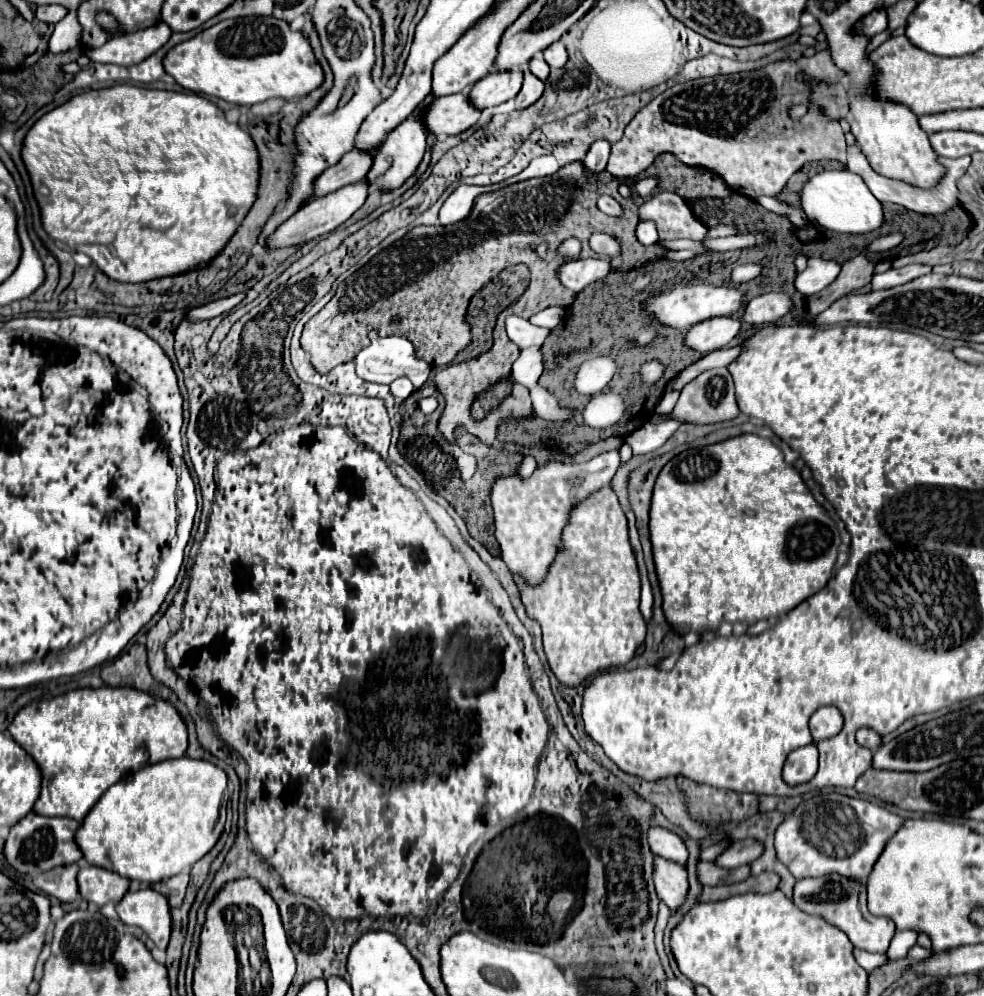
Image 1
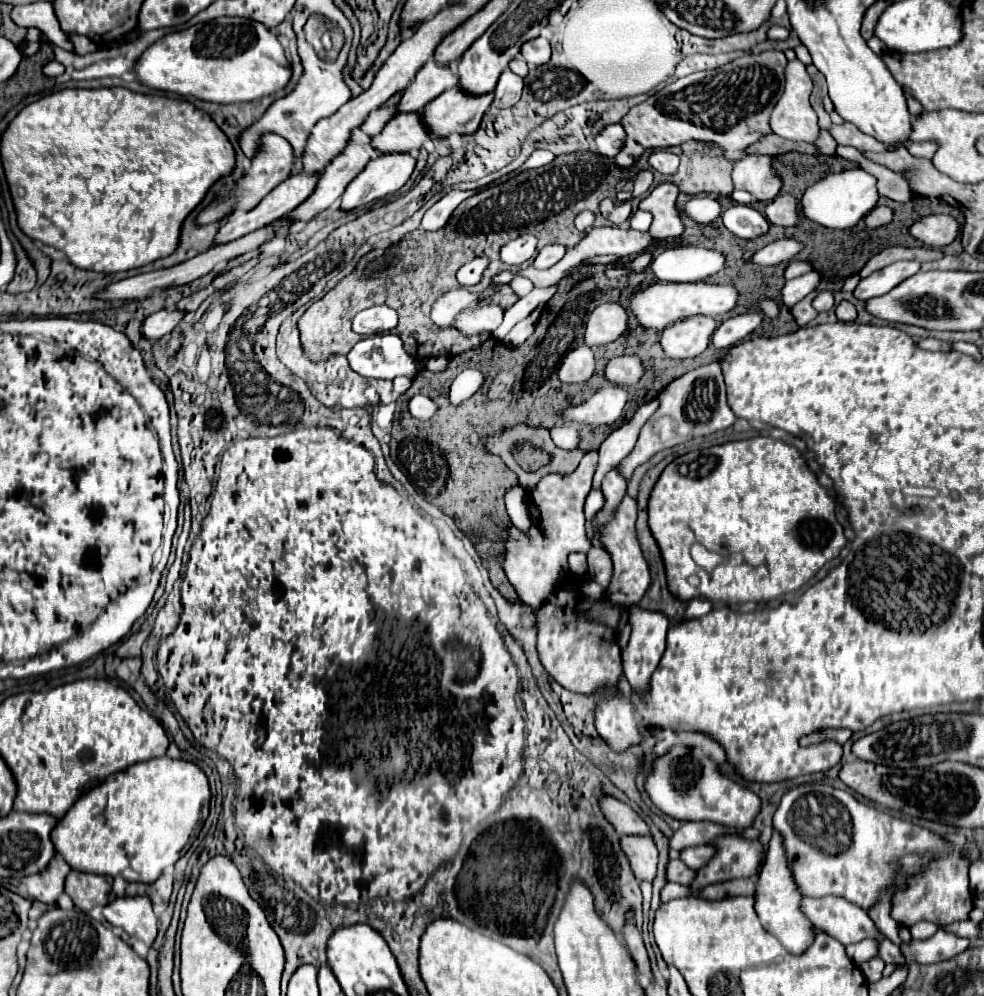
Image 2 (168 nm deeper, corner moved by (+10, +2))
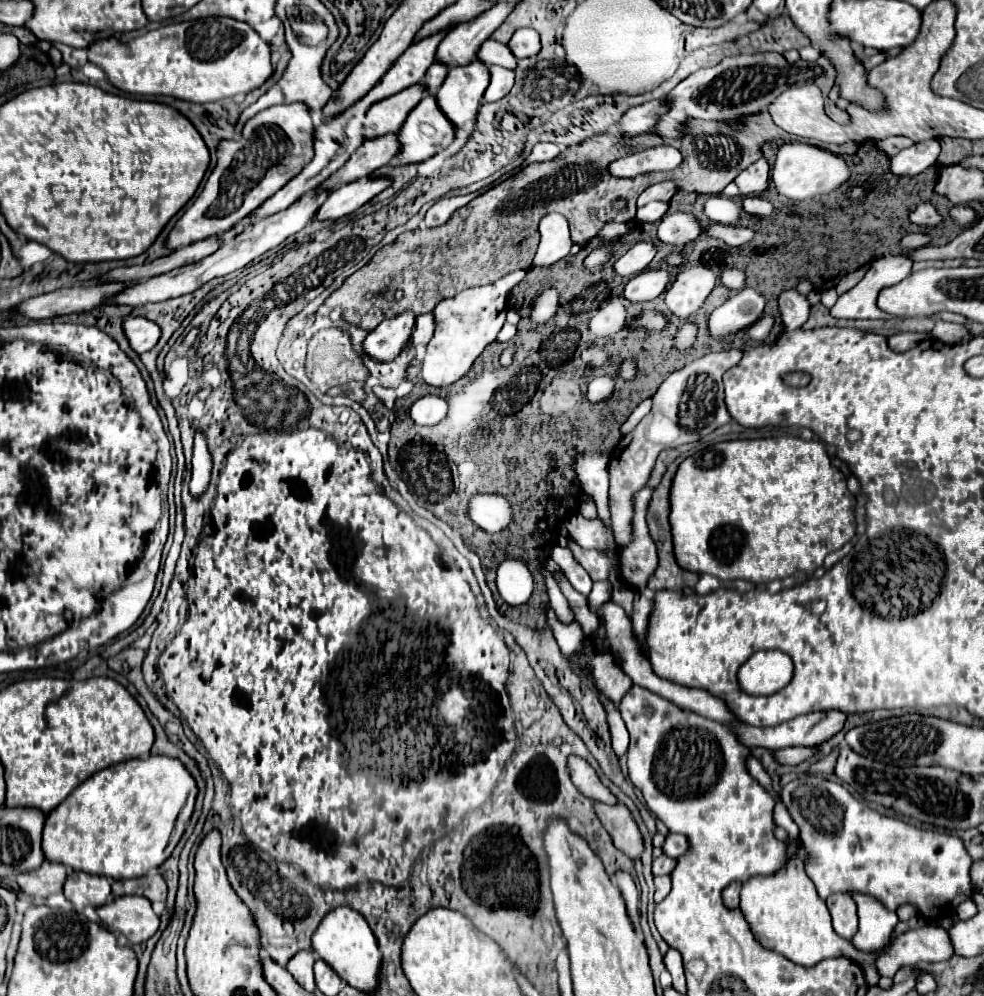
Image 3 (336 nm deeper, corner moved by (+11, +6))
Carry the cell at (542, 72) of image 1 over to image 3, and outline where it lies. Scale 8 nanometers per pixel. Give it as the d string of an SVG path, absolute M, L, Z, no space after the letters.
M493 39L485 41L485 45L481 45L477 57L487 65L499 65L499 67L507 67L507 69L517 67L517 59L509 51L509 47L503 43L497 43Z

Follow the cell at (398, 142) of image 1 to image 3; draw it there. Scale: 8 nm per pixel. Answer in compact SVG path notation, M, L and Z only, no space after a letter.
M369 175L361 181L341 185L339 189L329 193L327 201L319 207L315 217L335 221L335 219L341 219L345 215L351 215L353 211L357 211L359 207L369 203L375 195L379 195L381 191L391 187L391 183L393 181L389 177L371 177Z

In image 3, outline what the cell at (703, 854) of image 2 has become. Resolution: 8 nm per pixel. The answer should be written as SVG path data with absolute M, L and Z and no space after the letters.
M669 833L667 841L663 845L663 851L665 851L665 855L669 855L673 859L679 859L683 853L689 851L689 839L685 839L685 835Z

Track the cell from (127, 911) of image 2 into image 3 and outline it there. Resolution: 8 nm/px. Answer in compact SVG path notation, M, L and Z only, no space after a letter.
M141 895L117 897L97 907L97 915L107 927L117 929L131 943L143 943L159 929L159 917L151 909L151 901Z

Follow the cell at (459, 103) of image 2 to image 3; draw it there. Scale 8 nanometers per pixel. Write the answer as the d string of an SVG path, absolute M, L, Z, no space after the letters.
M425 95L399 131L401 161L419 163L449 147L455 139L453 123L441 113L435 95Z

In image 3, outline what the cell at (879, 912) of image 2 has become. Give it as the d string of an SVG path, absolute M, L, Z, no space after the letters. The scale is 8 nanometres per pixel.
M919 927L897 935L885 951L877 957L877 969L881 975L893 977L903 963L937 963L947 961L953 955L953 943L943 927Z

